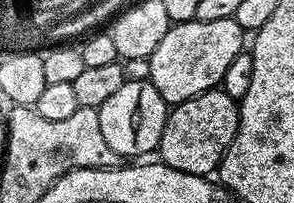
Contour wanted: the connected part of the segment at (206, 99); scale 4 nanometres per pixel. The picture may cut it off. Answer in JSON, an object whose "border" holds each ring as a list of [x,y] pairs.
{"border":[[[221,89],[205,91],[169,108],[164,133],[158,142],[157,154],[167,167],[180,173],[213,176],[222,163],[228,145],[236,137],[239,104]]]}

